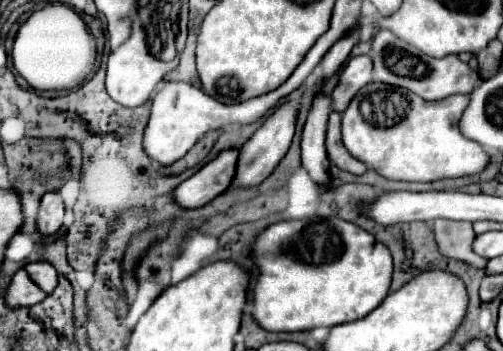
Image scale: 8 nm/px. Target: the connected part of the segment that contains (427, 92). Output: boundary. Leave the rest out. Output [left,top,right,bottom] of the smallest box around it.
[373,30,481,100]

